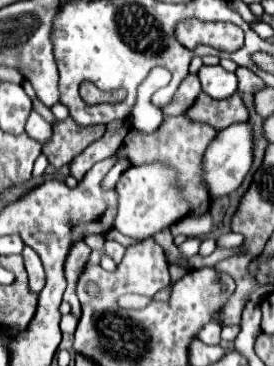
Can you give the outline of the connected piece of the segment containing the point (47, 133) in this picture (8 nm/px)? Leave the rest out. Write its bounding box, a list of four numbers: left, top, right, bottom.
[25,110,53,146]

